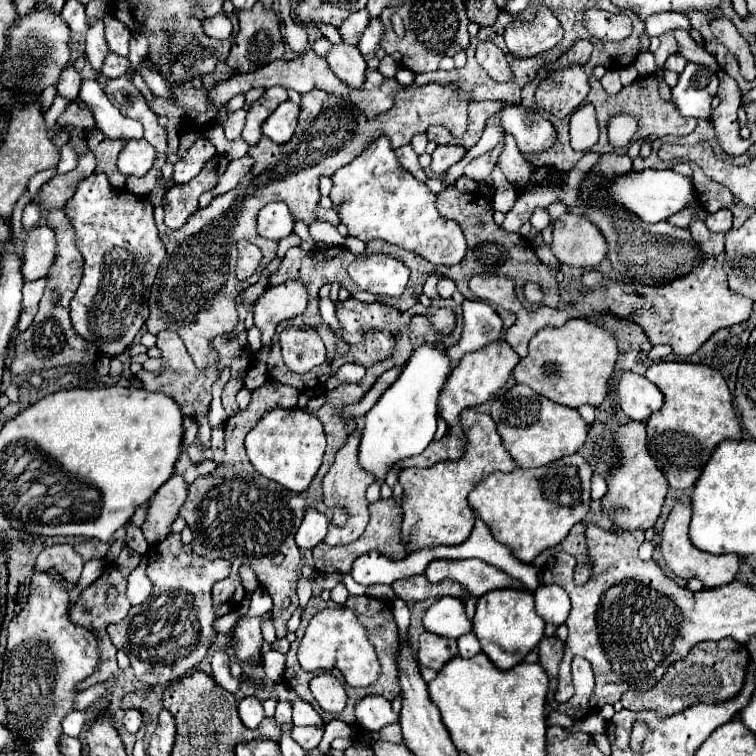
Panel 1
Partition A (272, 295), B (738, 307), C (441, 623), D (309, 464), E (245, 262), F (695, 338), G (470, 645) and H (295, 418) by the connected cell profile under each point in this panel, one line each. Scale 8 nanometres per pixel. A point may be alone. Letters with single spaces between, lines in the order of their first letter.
A
B F
C
D H
E
G

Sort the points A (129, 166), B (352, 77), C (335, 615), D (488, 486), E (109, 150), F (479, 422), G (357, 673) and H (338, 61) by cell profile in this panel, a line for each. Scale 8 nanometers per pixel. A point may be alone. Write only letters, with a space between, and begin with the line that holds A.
A
B H
C G
D
E
F

